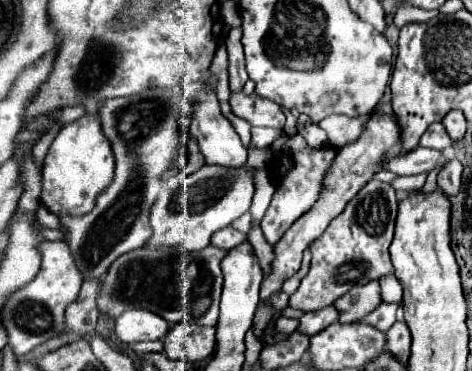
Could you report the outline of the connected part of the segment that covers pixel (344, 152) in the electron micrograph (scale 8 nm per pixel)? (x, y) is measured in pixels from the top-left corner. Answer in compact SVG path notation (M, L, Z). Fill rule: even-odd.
M372 112L368 122L362 128L362 134L354 142L350 142L338 150L330 170L324 176L324 190L322 190L320 198L314 202L314 206L306 214L302 214L302 218L298 218L294 222L294 226L282 236L282 242L278 242L278 246L274 246L274 252L276 252L274 268L272 268L272 274L262 284L262 290L260 290L262 302L260 302L256 316L254 316L256 336L262 336L262 330L272 320L272 310L266 306L266 298L270 294L278 292L282 288L282 282L300 270L304 250L324 234L330 220L336 218L336 214L340 214L344 210L346 202L358 194L358 190L372 178L372 174L382 170L384 158L400 154L400 150L402 150L402 130L400 130L396 116L394 114L380 114L380 112Z

